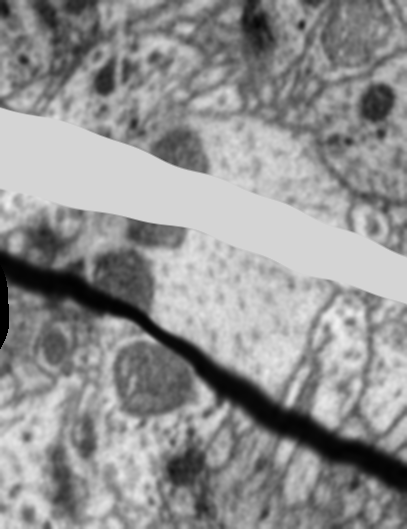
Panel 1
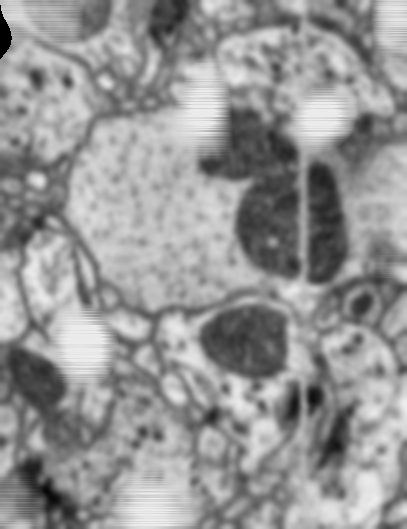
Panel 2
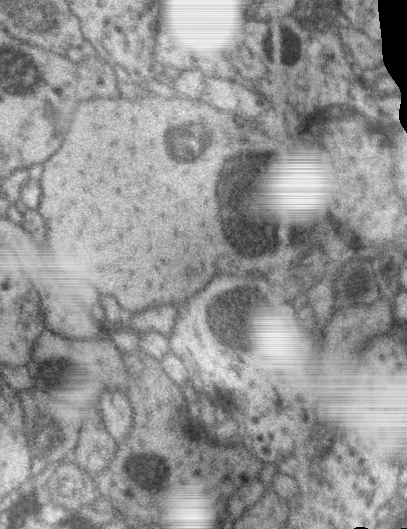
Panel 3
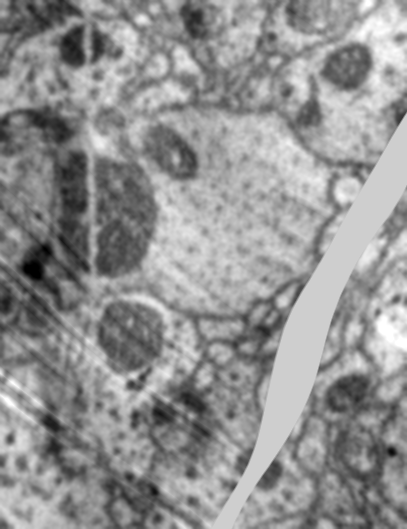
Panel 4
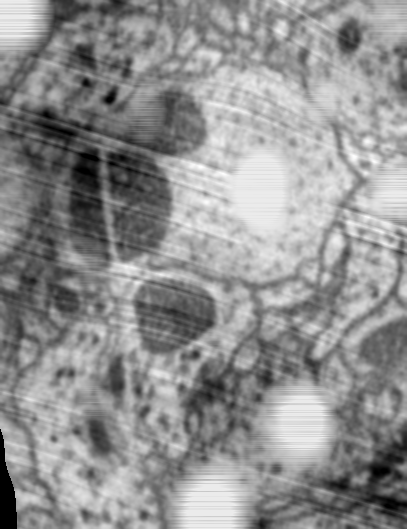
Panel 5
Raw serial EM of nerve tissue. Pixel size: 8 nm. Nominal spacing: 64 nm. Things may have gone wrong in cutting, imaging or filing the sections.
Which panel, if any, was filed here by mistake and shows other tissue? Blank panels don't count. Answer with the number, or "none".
none

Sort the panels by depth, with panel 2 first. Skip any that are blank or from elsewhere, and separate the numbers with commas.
2, 5, 1, 4, 3

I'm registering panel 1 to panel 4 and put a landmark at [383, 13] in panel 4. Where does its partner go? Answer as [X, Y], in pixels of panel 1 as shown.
[405, 52]

